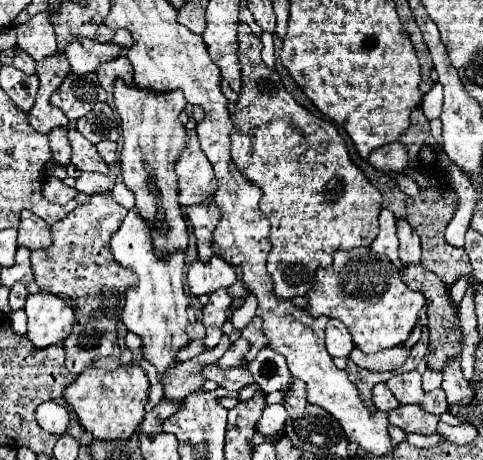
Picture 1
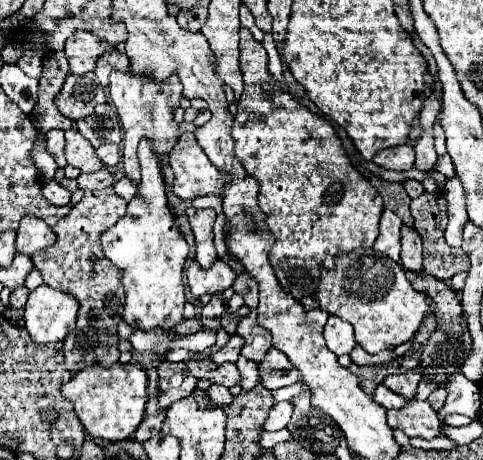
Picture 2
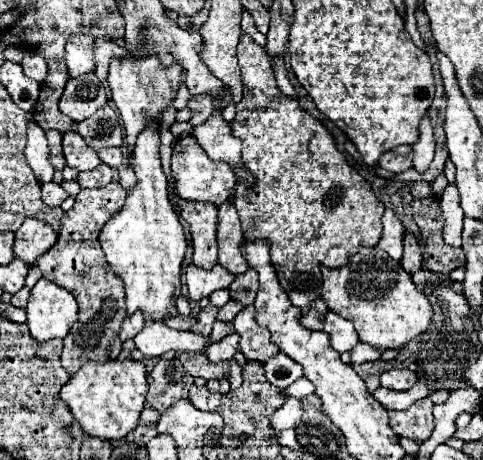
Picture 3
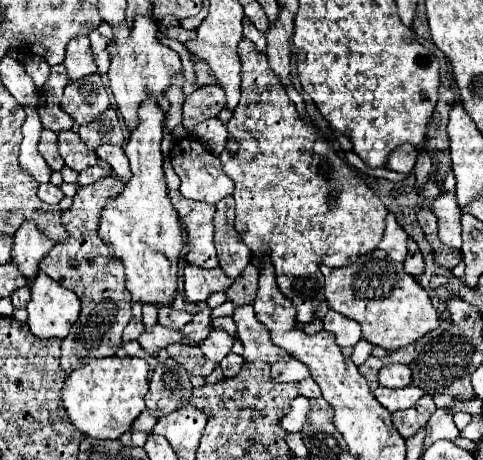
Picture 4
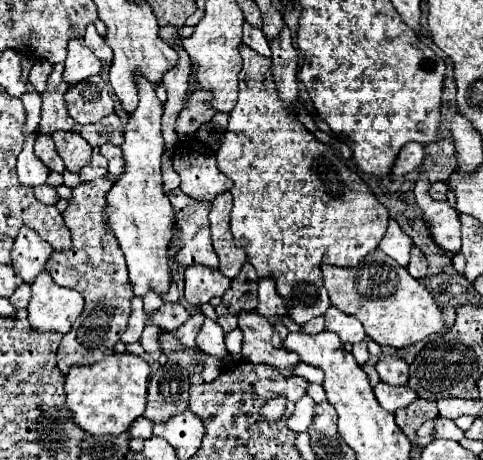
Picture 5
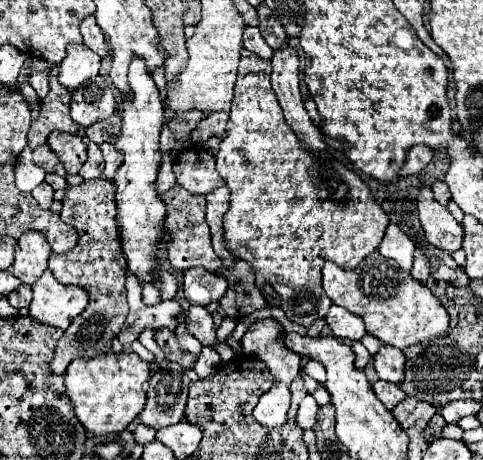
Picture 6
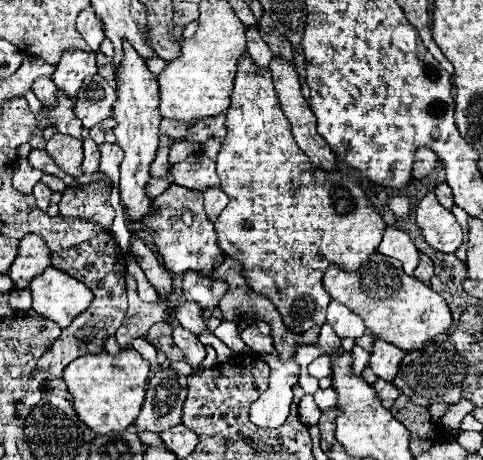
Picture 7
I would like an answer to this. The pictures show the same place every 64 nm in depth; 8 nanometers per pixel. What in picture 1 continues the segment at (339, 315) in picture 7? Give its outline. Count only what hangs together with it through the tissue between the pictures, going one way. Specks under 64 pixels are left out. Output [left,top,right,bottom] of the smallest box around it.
[326,320,352,358]

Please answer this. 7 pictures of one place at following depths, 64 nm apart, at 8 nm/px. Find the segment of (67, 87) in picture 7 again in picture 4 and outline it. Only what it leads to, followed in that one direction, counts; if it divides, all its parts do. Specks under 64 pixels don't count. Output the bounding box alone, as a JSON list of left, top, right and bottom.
[64,36,96,80]

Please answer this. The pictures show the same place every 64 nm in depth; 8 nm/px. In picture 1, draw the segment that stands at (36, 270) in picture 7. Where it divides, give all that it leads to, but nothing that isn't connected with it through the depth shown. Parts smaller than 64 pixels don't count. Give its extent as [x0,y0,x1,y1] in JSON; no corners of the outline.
[18,210,52,250]

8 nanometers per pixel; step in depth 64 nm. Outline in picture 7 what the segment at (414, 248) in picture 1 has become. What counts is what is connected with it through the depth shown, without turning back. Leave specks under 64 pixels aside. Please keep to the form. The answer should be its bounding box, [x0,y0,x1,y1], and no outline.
[414,252,434,284]

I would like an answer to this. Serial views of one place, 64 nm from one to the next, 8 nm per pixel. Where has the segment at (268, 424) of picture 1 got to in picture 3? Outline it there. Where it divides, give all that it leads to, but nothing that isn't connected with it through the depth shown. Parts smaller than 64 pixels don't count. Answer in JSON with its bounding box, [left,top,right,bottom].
[272,398,302,430]

